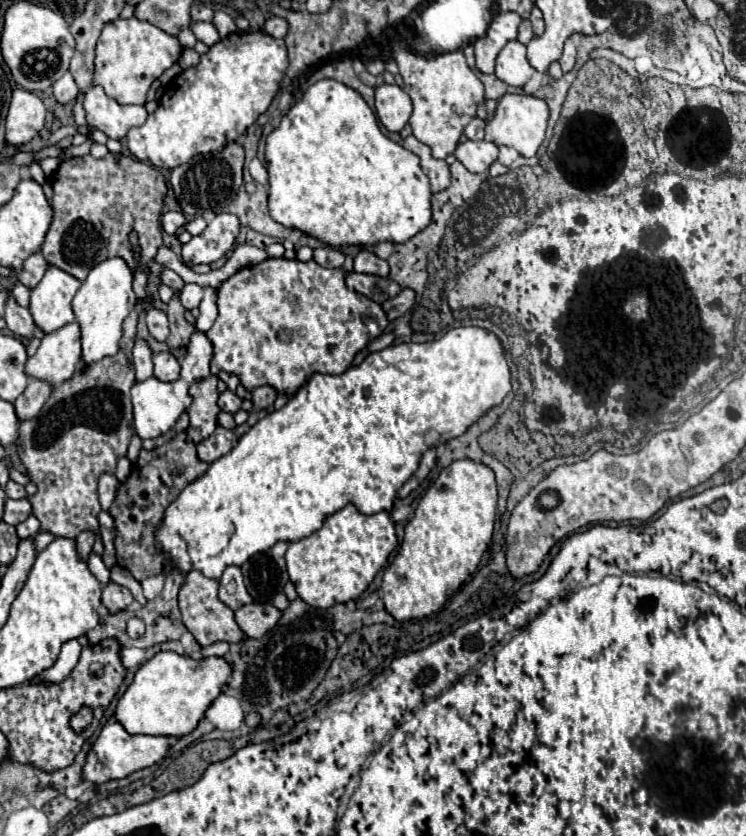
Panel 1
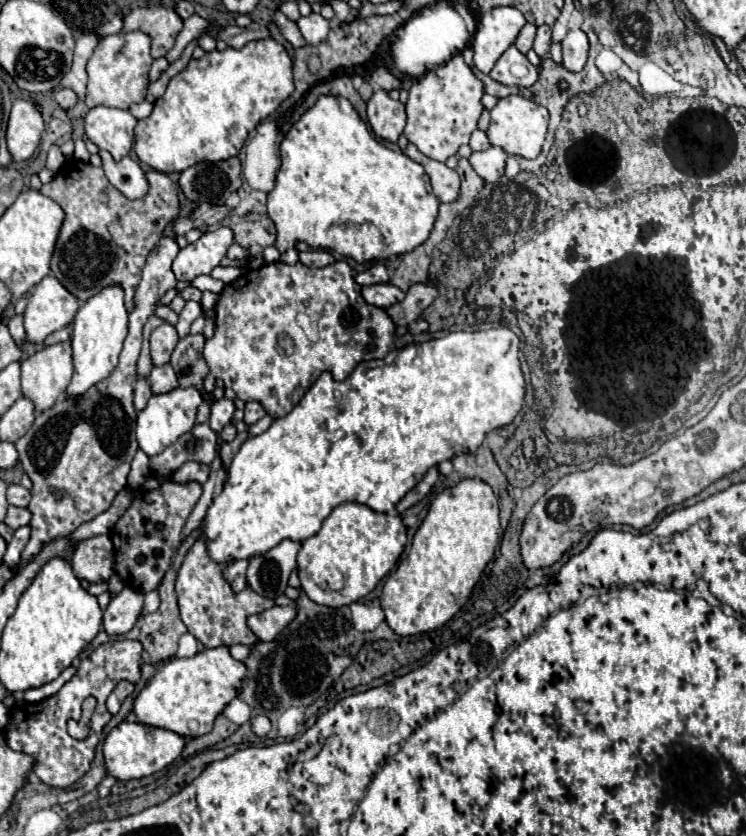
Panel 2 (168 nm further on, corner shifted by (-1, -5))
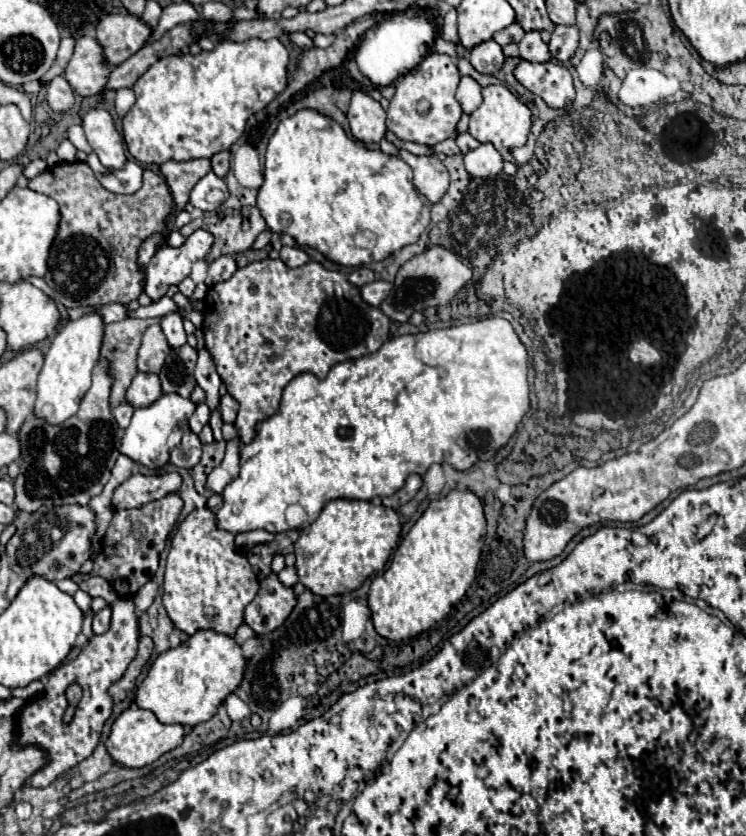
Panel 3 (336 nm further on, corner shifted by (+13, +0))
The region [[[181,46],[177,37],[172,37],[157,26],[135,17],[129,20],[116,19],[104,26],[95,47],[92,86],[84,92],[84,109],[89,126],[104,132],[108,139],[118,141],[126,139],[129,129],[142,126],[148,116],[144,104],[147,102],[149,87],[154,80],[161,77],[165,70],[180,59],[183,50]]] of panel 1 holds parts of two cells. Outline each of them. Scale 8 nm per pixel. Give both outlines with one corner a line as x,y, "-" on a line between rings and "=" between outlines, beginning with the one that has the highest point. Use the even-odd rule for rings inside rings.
135,17
116,19
103,27
95,47
92,85
101,86
108,98
122,105
144,105
154,80
161,77
181,57
183,48
177,37
=
90,86
84,92
86,119
93,129
104,132
108,139
126,139
129,129
147,120
144,105
122,105
108,98
101,86

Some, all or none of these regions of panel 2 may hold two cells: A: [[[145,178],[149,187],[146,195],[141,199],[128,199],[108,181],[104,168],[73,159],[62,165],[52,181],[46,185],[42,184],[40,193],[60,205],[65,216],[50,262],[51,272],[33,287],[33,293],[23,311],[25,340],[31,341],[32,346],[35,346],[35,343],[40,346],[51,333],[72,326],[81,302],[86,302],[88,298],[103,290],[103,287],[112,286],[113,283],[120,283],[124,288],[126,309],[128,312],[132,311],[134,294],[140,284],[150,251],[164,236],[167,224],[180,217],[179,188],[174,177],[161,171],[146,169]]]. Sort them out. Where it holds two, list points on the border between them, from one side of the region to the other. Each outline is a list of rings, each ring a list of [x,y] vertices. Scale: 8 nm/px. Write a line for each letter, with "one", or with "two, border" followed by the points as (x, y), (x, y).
A: two, border (51, 271), (66, 287), (80, 302)

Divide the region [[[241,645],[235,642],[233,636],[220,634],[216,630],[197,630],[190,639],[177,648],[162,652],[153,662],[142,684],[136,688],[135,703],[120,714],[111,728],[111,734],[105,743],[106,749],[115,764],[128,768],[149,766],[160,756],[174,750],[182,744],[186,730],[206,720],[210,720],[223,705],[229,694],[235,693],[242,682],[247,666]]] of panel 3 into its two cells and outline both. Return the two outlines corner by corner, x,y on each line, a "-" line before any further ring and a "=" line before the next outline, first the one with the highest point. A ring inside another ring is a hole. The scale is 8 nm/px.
197,630
177,648
162,652
153,662
142,684
136,688
135,705
150,710
159,722
183,724
186,729
210,720
229,694
235,693
247,666
241,645
233,636
216,630
=
135,704
129,707
116,718
111,728
111,734
105,743
115,764
128,768
149,766
160,756
182,744
187,730
183,724
164,724
159,722
150,710
140,708

